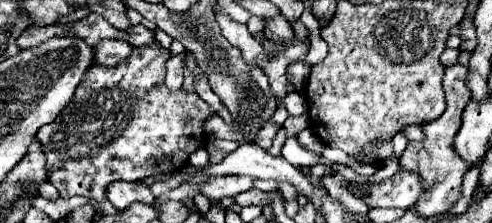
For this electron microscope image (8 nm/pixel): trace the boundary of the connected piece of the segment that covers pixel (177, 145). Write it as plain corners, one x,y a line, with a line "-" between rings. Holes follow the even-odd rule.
157,42
151,46
133,48
131,58
119,66
91,66
83,82
75,88
75,98
61,110
55,122
39,128
37,140
47,154
47,178
59,190
61,198
85,196
89,200
105,200
105,186
115,180
139,182
143,178
153,178
159,174
179,172
189,154
205,146
207,136
203,124
215,112
209,112
209,104
201,100
195,92
187,90
169,90
165,86
165,62
171,52
-
125,98
129,100
127,122
125,122

